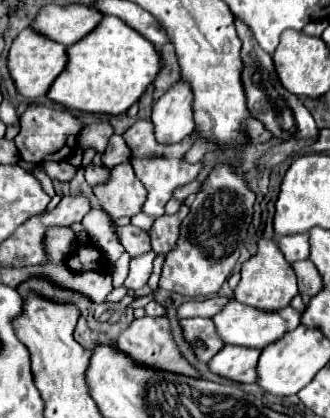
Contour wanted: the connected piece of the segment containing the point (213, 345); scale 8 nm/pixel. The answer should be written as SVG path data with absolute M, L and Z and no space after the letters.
M186 318L180 320L186 342L192 346L200 362L208 362L216 352L222 350L224 342L216 334L214 322L210 318Z

